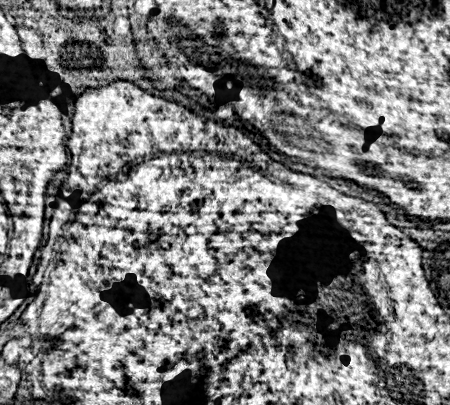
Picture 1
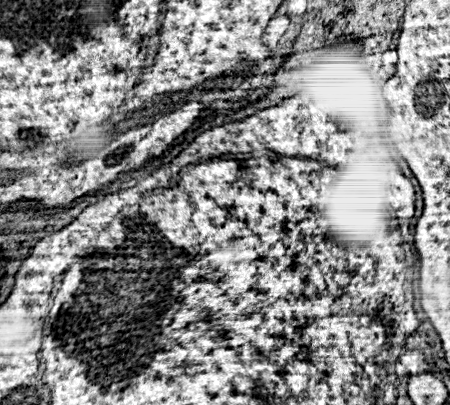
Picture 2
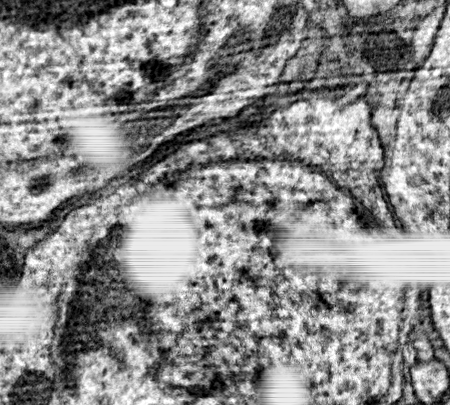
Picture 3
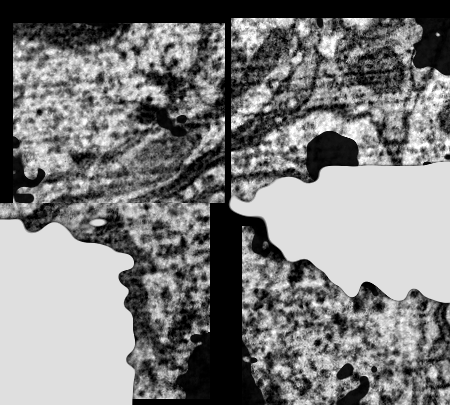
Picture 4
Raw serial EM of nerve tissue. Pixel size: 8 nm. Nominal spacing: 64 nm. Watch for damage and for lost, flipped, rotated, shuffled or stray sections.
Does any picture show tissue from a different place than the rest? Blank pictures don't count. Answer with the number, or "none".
none

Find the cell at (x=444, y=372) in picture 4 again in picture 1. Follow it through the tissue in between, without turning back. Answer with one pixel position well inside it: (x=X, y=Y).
(x=10, y=352)

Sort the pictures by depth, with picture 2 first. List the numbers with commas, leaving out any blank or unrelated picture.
2, 1, 4, 3

